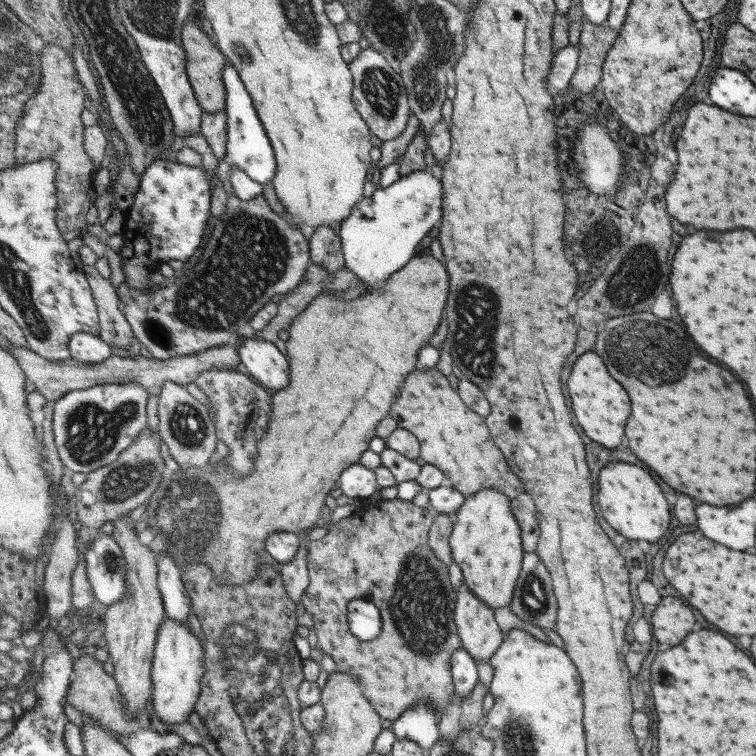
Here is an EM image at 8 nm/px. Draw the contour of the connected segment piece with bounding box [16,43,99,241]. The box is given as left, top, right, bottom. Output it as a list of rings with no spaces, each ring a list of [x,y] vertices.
[[[46,43],[42,59],[43,77],[39,90],[25,105],[24,115],[16,130],[16,159],[19,164],[45,159],[57,162],[56,187],[60,204],[57,222],[65,240],[69,241],[81,236],[90,225],[87,223],[87,212],[97,200],[93,178],[99,166],[85,146],[86,126],[81,122],[81,112],[87,96],[77,75],[75,62],[61,45],[55,43]]]

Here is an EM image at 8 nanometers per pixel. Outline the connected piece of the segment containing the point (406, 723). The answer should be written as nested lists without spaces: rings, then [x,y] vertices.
[[[419,701],[394,721],[392,729],[398,740],[414,740],[429,752],[439,740],[439,716],[429,703]]]

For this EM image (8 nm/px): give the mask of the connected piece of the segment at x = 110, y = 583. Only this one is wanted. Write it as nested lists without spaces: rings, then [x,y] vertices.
[[[100,530],[94,533],[96,539],[85,552],[87,578],[93,588],[95,598],[109,605],[122,601],[127,592],[127,559],[113,535]]]

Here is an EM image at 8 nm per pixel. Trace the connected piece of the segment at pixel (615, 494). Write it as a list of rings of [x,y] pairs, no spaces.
[[[613,462],[601,468],[597,476],[597,506],[605,522],[629,540],[657,542],[669,528],[671,514],[659,486],[645,470],[625,462]]]

